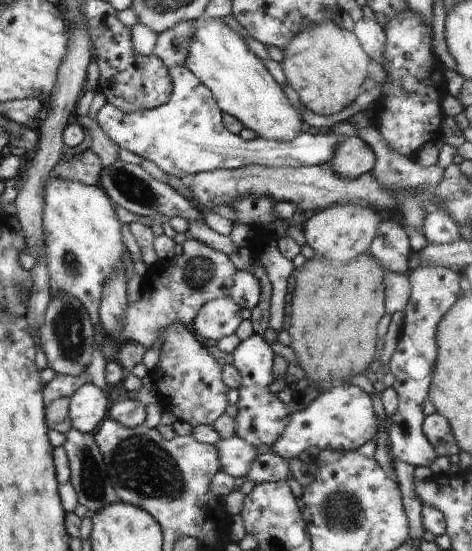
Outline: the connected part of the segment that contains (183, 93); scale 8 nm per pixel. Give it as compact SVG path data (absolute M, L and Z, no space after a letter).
M184 65L168 68L171 77L171 95L167 103L154 109L123 113L119 107L105 103L98 111L96 123L113 143L121 149L155 163L166 175L185 181L189 175L209 171L233 171L249 165L261 167L303 167L329 164L343 135L331 132L323 135L302 133L292 141L276 141L257 138L243 140L230 133L223 124L224 112L217 106L211 91Z

